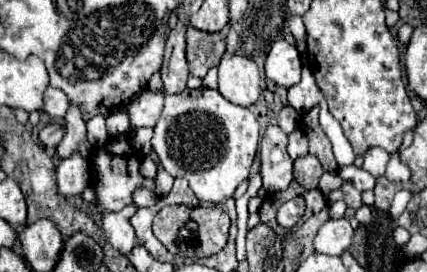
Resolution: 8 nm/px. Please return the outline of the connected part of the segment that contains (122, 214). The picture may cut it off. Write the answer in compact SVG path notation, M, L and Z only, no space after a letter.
M126 205L118 213L106 213L102 219L102 229L108 243L124 255L128 255L132 247L138 243L134 235L134 227L130 225L130 217L134 213L136 213L136 205Z

